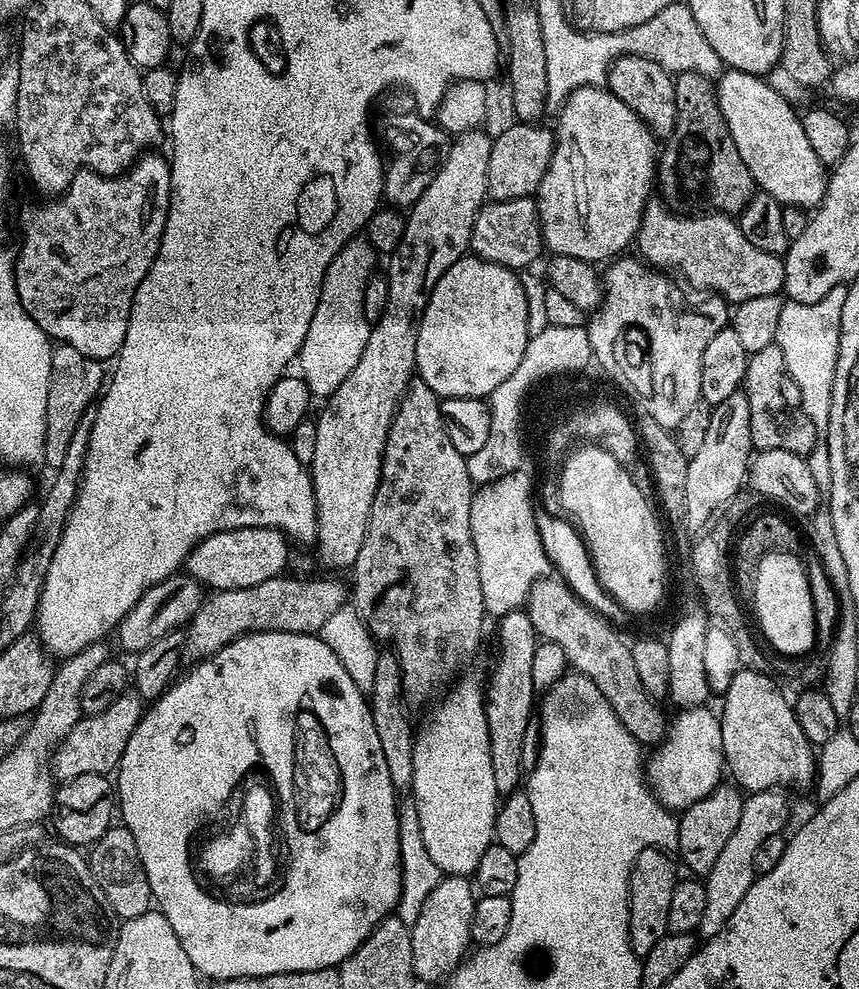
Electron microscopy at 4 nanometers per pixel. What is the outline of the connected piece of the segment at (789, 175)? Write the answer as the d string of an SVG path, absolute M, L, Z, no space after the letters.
M724 70L715 81L714 91L718 106L722 110L722 118L726 118L730 138L734 138L734 146L738 146L738 154L742 162L746 162L746 170L750 170L757 189L770 194L778 203L790 208L805 210L819 208L826 194L829 173L826 171L826 165L818 158L818 154L814 154L810 141L806 138L806 130L802 130L797 109L788 104L786 99L782 98L782 94L776 93L764 76Z

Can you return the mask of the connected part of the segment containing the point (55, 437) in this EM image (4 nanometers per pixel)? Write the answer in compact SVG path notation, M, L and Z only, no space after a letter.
M57 343L52 350L50 362L50 390L46 394L46 442L44 443L43 463L49 464L52 470L62 466L62 458L70 447L70 438L74 438L74 430L78 430L78 422L82 422L82 414L86 414L93 407L94 401L101 395L106 384L106 368L99 360L86 358L86 354L74 350L74 346Z

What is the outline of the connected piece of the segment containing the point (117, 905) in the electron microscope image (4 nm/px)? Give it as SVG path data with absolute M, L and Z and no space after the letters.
M114 824L108 828L106 834L91 847L88 854L88 868L119 919L129 920L151 911L152 887L146 878L134 836L123 824Z

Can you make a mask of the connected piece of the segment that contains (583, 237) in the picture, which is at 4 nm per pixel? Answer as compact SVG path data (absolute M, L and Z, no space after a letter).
M604 86L579 88L569 92L568 97L564 99L564 103L559 105L558 112L560 112L560 117L557 118L556 124L554 123L556 148L552 151L550 166L542 178L540 187L534 193L536 209L540 212L540 233L544 235L545 249L549 253L558 256L569 256L570 258L578 258L589 262L597 262L596 260L611 261L623 253L620 251L627 244L631 245L635 241L636 233L640 231L640 220L644 217L644 208L650 202L651 196L648 195L654 192L654 181L658 167L657 137L653 136L651 130L644 125L642 118L638 114L634 114L634 110L630 110L630 106L626 106L626 102L622 102L622 98L618 98Z

